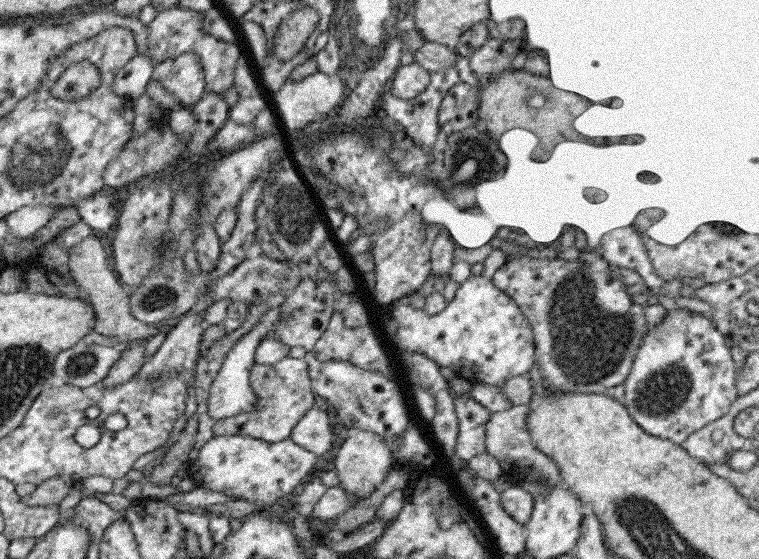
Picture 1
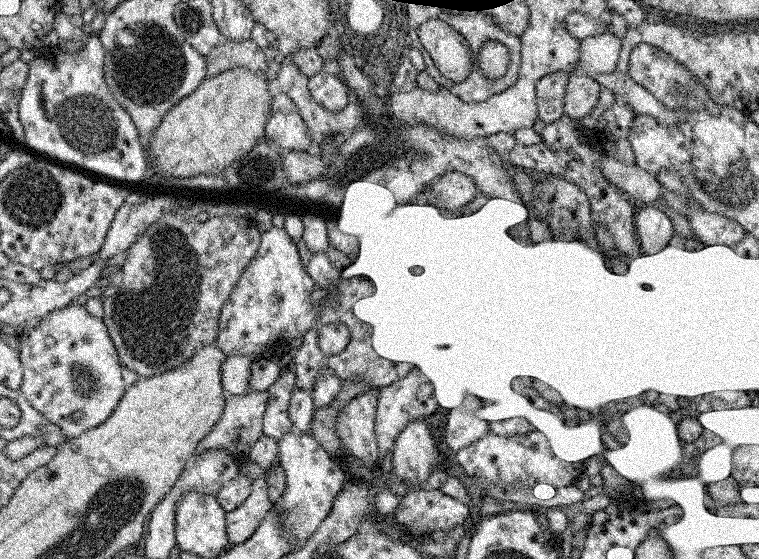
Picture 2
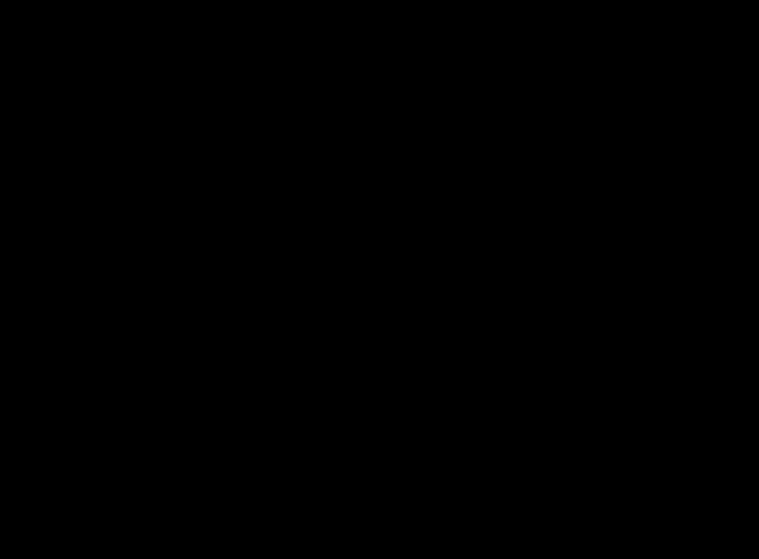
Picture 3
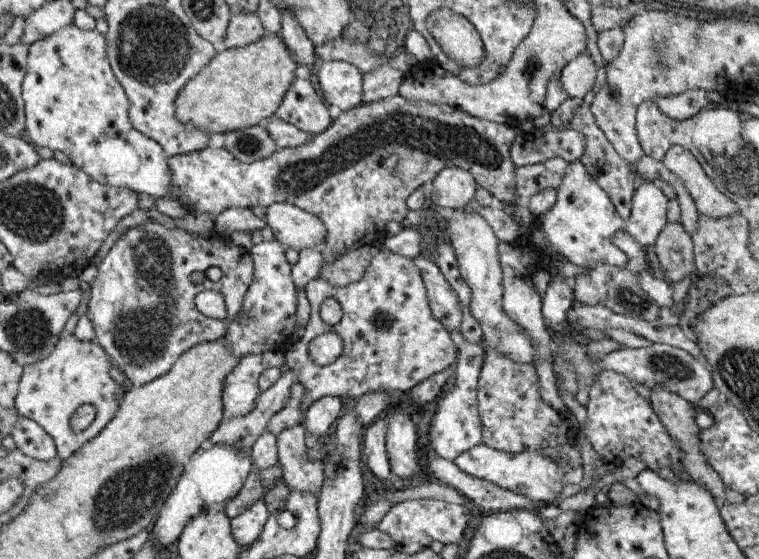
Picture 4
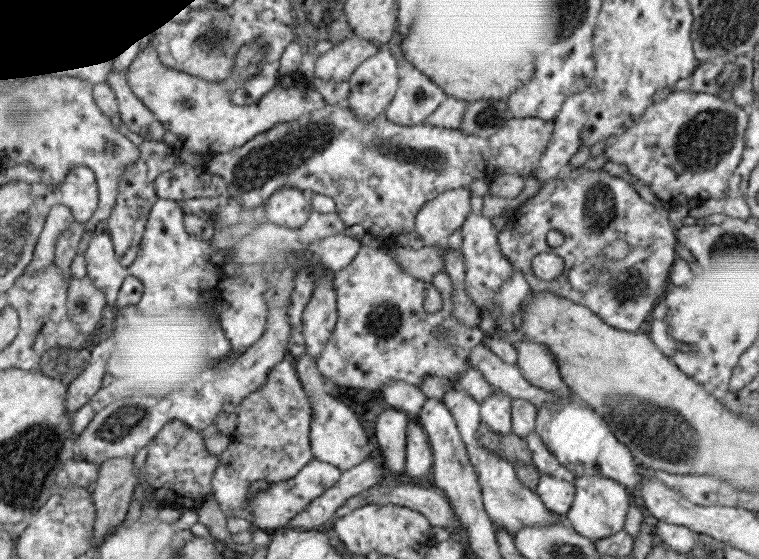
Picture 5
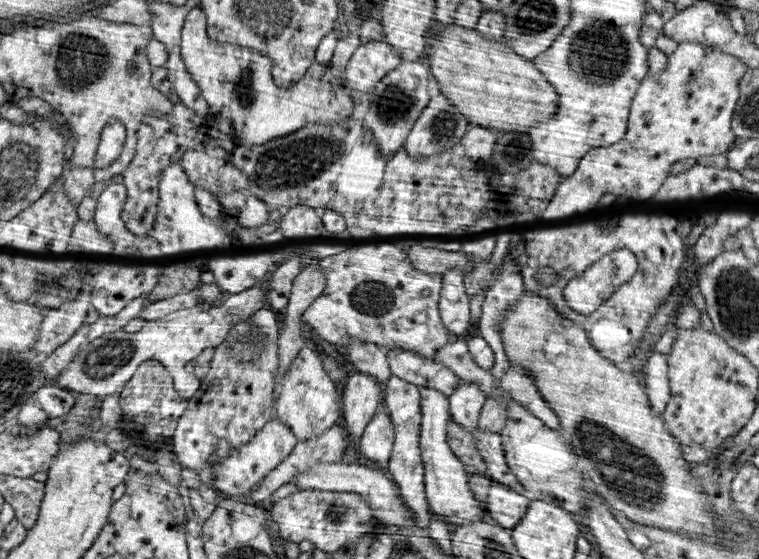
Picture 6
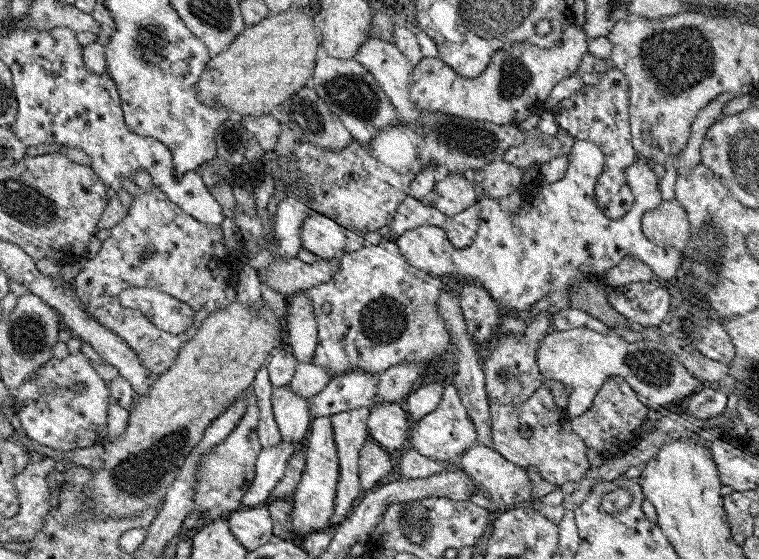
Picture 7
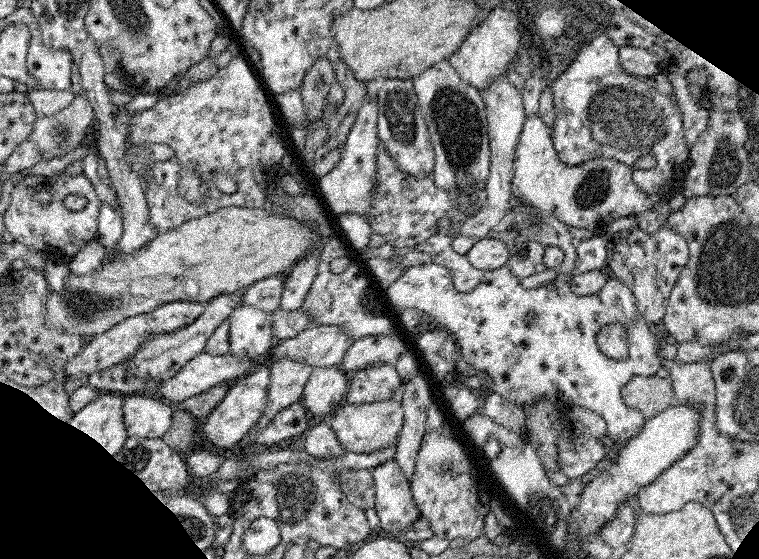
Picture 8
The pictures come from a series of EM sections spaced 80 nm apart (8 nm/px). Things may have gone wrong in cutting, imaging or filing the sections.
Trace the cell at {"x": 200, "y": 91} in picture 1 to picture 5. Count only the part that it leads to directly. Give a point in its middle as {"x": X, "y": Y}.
{"x": 135, "y": 117}

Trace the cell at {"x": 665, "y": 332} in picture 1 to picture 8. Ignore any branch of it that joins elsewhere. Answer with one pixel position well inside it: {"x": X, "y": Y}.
{"x": 35, "y": 217}

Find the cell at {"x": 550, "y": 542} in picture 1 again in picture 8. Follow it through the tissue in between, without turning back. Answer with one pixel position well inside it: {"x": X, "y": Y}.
{"x": 96, "y": 433}

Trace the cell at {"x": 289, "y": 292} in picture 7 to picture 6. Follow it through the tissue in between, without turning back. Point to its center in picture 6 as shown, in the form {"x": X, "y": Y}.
{"x": 433, "y": 261}

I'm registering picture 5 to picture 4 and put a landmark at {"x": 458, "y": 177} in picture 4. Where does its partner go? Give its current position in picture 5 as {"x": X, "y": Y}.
{"x": 280, "y": 195}

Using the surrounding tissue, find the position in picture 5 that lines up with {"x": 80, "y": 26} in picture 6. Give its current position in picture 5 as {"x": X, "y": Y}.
{"x": 23, "y": 89}

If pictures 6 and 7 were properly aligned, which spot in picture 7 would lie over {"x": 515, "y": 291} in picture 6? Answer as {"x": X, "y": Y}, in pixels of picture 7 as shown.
{"x": 242, "y": 310}

